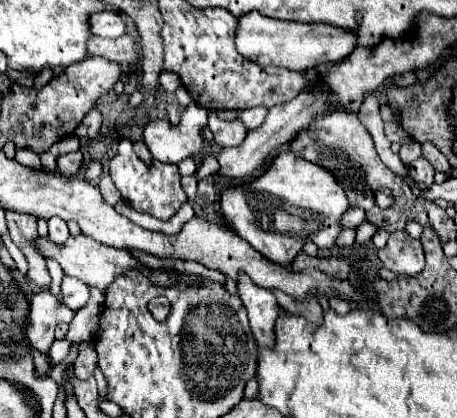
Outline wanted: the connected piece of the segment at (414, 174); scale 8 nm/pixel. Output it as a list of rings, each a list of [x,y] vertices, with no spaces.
[[[420,156],[420,158],[416,158],[414,162],[408,164],[408,174],[414,182],[418,182],[426,188],[430,188],[434,184],[434,168],[424,156]]]

